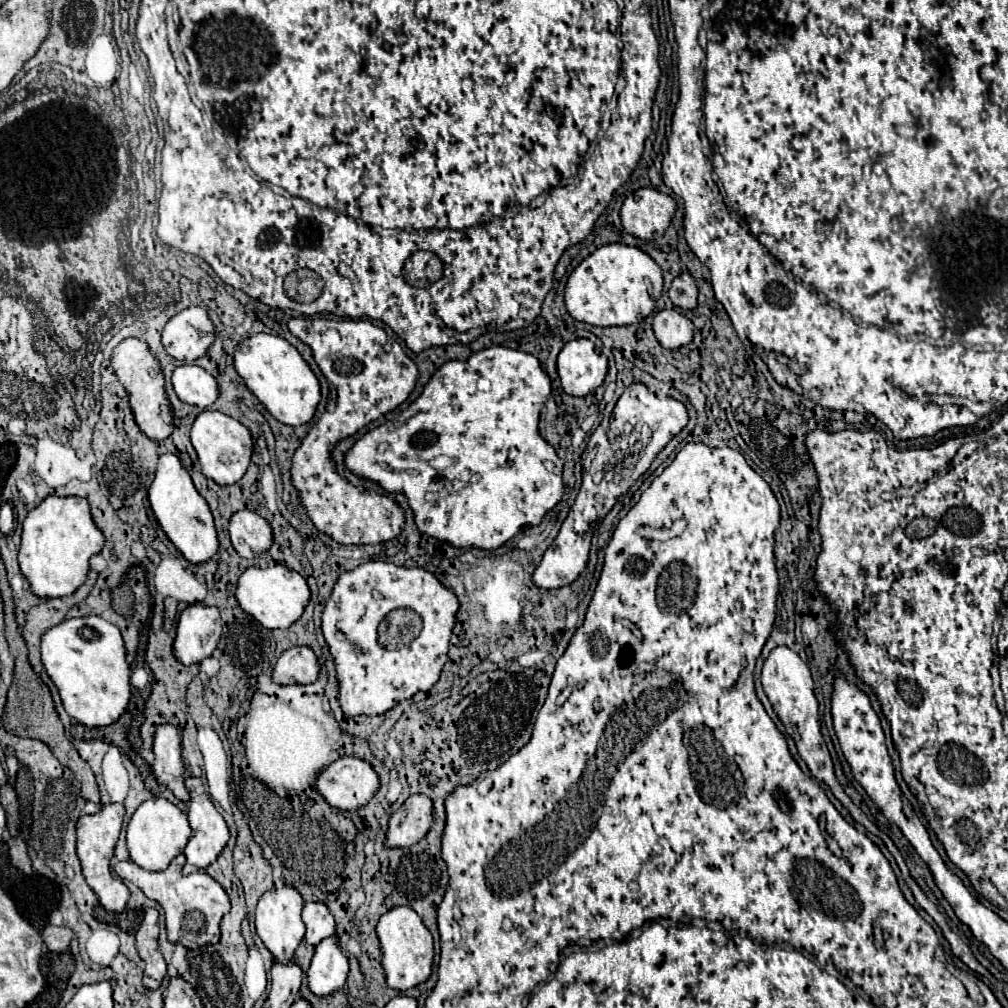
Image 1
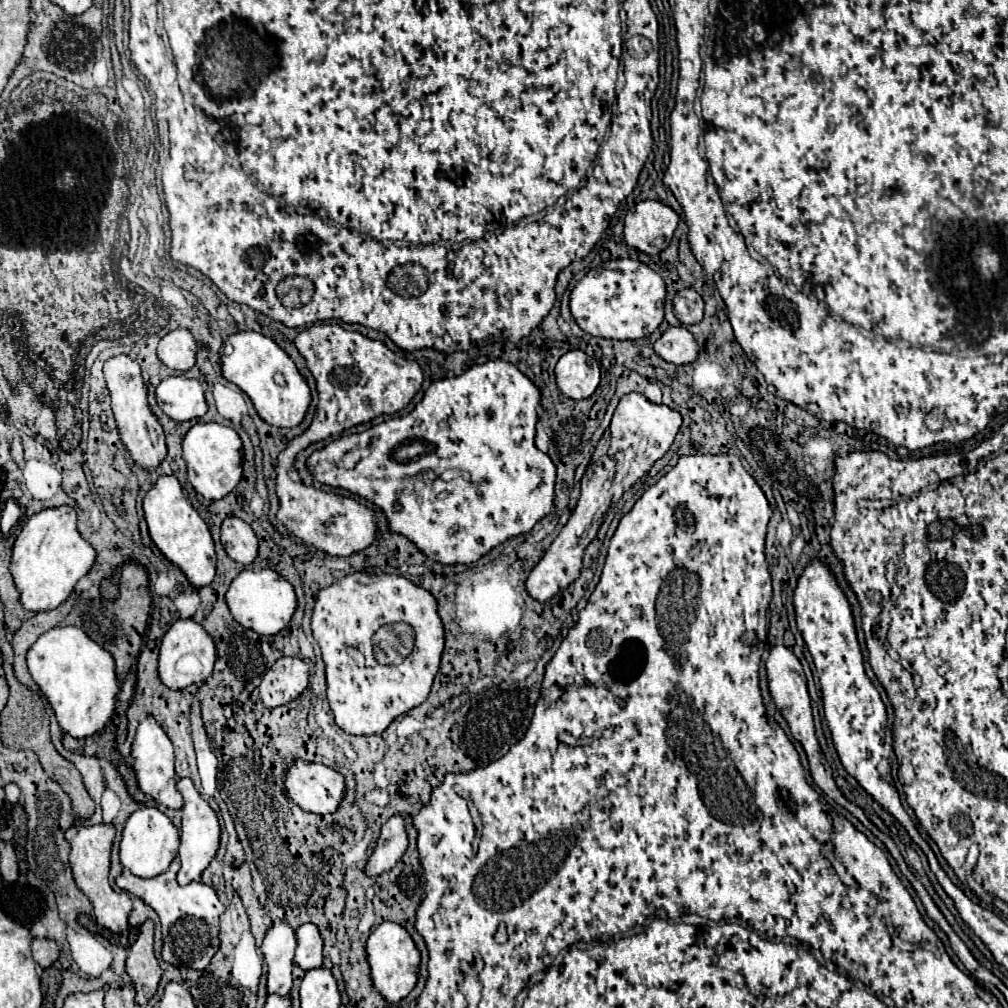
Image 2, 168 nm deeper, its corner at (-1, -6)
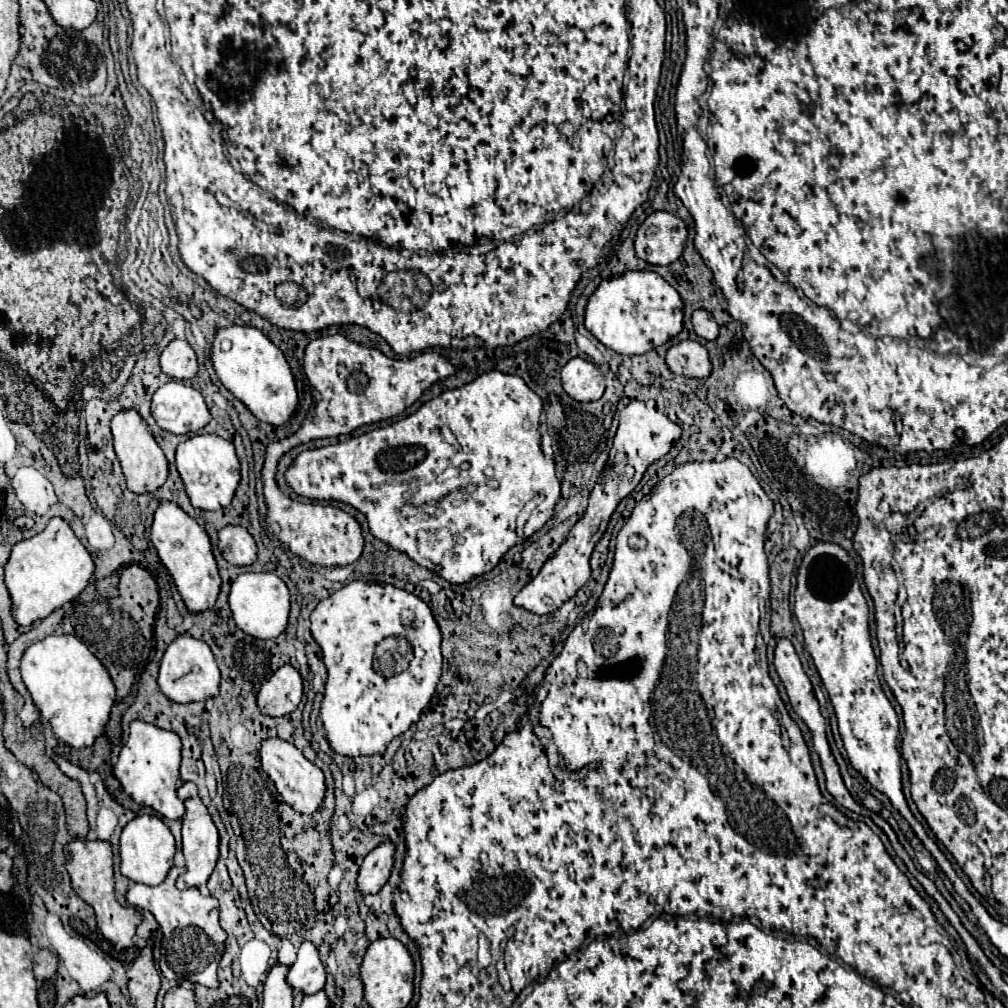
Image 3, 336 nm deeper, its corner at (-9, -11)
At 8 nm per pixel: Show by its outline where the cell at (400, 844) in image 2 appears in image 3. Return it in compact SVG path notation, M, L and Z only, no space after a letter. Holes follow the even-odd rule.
M392 843L378 845L370 855L366 855L364 863L360 865L356 889L362 895L378 893L388 881L392 865L394 865L394 845Z

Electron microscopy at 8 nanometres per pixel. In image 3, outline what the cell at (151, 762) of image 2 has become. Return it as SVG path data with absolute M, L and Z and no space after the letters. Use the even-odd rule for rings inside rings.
M132 721L128 741L120 751L112 773L120 781L122 791L138 805L152 807L166 819L180 819L184 815L184 803L176 795L180 779L180 737L174 731L144 721Z

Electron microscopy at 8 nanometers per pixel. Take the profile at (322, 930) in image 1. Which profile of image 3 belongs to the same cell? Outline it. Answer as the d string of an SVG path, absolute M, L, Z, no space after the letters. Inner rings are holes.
M304 941L298 949L298 959L292 965L292 969L286 975L288 985L292 987L292 991L302 993L302 995L314 995L316 991L320 991L326 983L326 971L324 965L320 963L318 957L318 949L310 943Z

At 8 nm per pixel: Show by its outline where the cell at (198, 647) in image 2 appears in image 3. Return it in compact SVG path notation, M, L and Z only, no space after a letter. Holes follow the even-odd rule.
M178 635L166 649L160 661L160 675L158 685L160 691L172 699L174 703L192 703L192 701L206 701L218 695L220 683L220 669L210 651L210 647L190 635Z

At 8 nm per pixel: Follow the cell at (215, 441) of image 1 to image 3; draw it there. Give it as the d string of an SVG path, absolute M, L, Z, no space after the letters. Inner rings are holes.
M194 435L176 447L176 469L192 507L216 511L230 505L240 481L240 463L234 445L218 435Z

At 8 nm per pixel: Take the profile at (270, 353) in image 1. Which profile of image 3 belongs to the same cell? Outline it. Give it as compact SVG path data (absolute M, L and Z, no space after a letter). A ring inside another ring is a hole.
M230 325L216 329L210 359L222 385L236 399L240 399L260 421L282 425L292 419L298 405L294 375L284 359L284 353L260 329L248 325Z

